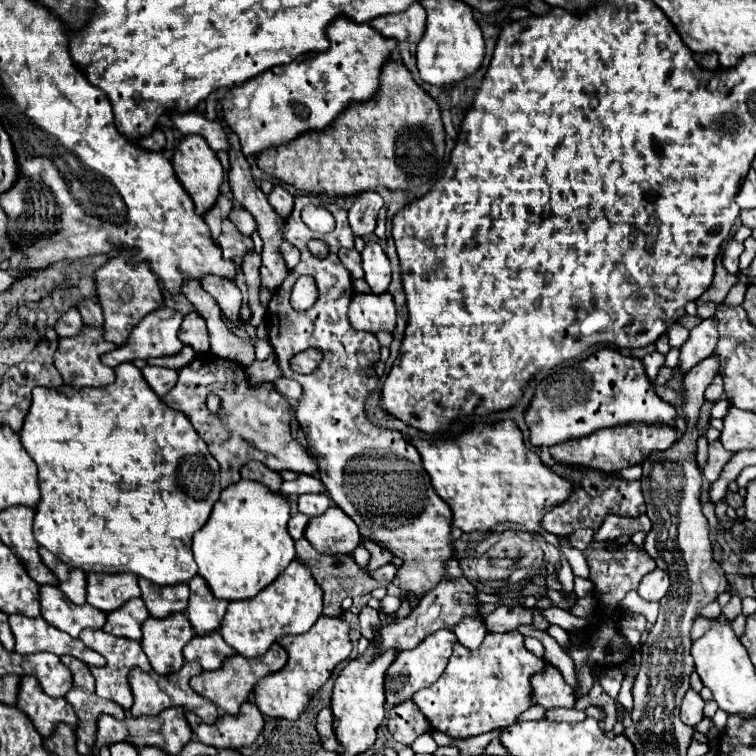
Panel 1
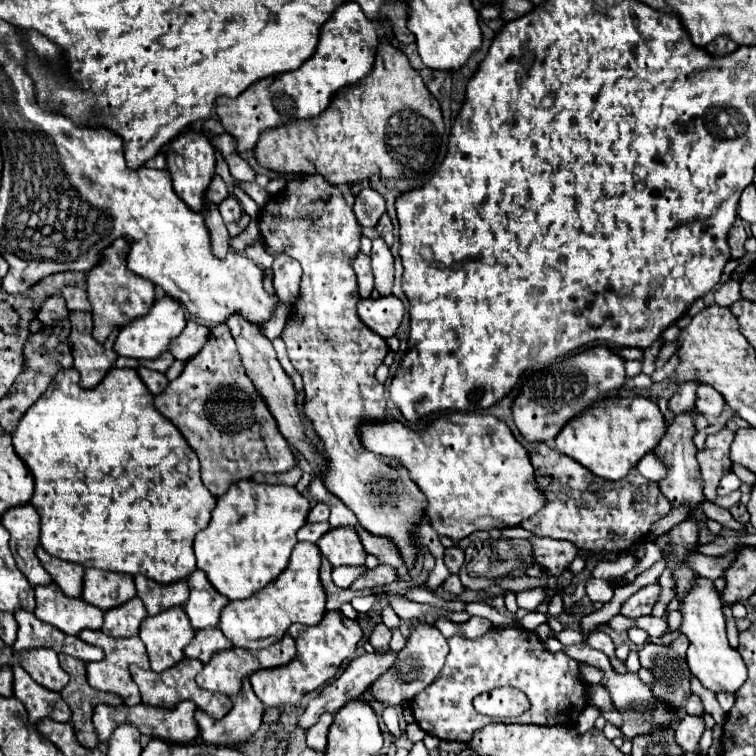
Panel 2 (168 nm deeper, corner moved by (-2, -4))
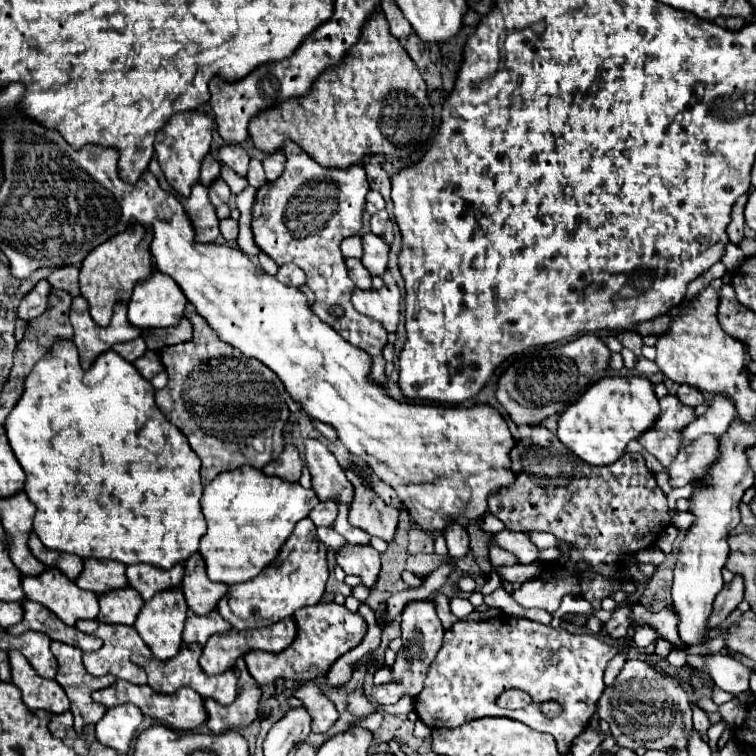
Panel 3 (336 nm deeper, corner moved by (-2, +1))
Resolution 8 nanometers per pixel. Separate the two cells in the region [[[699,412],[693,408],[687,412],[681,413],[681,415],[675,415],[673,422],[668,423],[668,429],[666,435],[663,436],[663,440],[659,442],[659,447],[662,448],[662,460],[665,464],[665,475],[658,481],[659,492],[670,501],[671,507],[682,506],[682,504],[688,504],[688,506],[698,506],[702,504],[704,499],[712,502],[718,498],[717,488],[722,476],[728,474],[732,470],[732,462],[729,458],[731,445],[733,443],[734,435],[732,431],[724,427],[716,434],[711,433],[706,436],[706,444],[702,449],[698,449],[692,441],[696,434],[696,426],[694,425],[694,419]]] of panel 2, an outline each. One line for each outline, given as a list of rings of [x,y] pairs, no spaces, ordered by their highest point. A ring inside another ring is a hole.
[[[693,408],[681,415],[675,415],[673,422],[668,423],[666,435],[663,440],[659,442],[659,447],[662,448],[662,460],[665,464],[665,475],[658,481],[659,492],[670,501],[671,507],[682,506],[698,506],[702,504],[705,499],[703,492],[703,480],[701,471],[699,471],[699,462],[696,458],[699,449],[692,441],[696,434],[696,426],[694,419],[699,412]]]
[[[724,427],[716,434],[706,436],[705,446],[697,452],[699,471],[703,480],[705,499],[712,502],[718,498],[717,488],[722,476],[732,470],[729,458],[735,433]]]

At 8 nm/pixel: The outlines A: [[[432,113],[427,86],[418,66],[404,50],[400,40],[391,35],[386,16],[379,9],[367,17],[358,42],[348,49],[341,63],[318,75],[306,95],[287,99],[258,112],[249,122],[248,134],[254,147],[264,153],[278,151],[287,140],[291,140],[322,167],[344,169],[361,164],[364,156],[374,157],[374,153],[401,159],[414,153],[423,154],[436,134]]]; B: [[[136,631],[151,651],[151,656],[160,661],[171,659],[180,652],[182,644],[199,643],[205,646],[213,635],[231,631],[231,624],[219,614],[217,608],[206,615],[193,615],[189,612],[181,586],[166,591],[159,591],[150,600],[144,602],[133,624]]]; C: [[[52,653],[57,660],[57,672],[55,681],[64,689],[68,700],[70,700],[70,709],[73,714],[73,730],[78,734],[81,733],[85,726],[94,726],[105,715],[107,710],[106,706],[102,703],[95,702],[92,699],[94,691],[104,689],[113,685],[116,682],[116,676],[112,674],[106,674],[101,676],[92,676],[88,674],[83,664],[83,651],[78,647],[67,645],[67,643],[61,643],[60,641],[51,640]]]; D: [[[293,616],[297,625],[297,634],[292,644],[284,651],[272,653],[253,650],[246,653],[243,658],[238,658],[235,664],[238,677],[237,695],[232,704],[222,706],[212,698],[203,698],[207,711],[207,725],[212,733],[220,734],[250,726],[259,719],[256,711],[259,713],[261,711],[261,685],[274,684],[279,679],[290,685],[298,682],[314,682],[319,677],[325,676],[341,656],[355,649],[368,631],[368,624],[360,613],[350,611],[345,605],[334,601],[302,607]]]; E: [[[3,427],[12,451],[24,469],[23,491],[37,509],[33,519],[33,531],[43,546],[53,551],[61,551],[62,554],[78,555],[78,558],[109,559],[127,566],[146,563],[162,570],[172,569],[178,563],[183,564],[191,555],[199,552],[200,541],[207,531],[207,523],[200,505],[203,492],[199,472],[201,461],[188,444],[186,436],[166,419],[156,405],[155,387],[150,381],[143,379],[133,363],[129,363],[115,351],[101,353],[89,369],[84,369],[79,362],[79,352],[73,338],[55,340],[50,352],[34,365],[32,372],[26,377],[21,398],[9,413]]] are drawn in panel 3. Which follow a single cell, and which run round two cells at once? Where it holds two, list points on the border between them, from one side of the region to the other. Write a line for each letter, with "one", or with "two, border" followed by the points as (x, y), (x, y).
A: one
B: two, border (190, 613), (185, 618), (181, 630), (183, 643)
C: one
D: two, border (243, 658), (249, 674), (260, 685)
E: one

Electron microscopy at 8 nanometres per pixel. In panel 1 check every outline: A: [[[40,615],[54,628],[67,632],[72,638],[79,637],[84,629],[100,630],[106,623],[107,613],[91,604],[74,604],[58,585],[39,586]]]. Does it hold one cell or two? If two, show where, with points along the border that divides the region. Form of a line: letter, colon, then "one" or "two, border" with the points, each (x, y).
A: one

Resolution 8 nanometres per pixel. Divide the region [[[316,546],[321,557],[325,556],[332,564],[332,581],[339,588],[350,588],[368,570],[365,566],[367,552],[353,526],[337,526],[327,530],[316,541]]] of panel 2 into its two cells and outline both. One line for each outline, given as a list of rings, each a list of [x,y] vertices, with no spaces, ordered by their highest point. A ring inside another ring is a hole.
[[[337,526],[327,530],[316,541],[316,546],[320,549],[321,557],[325,556],[333,567],[365,565],[367,552],[353,526]]]
[[[336,566],[332,568],[332,581],[339,588],[350,588],[351,584],[362,576],[368,569],[363,566]]]

